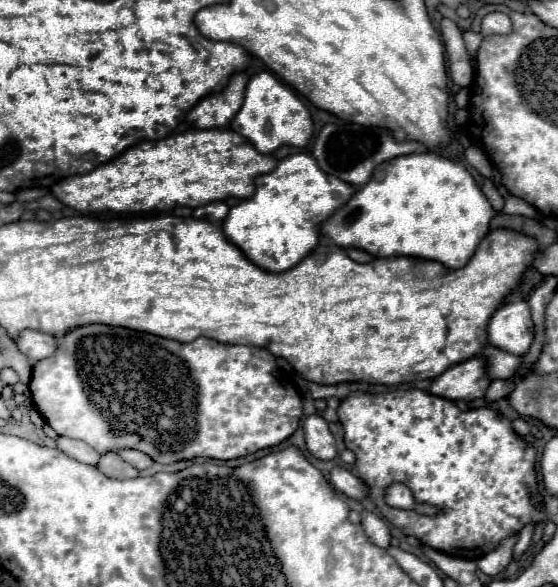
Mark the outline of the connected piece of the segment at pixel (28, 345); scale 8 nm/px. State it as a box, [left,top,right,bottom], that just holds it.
[16,330,58,362]

